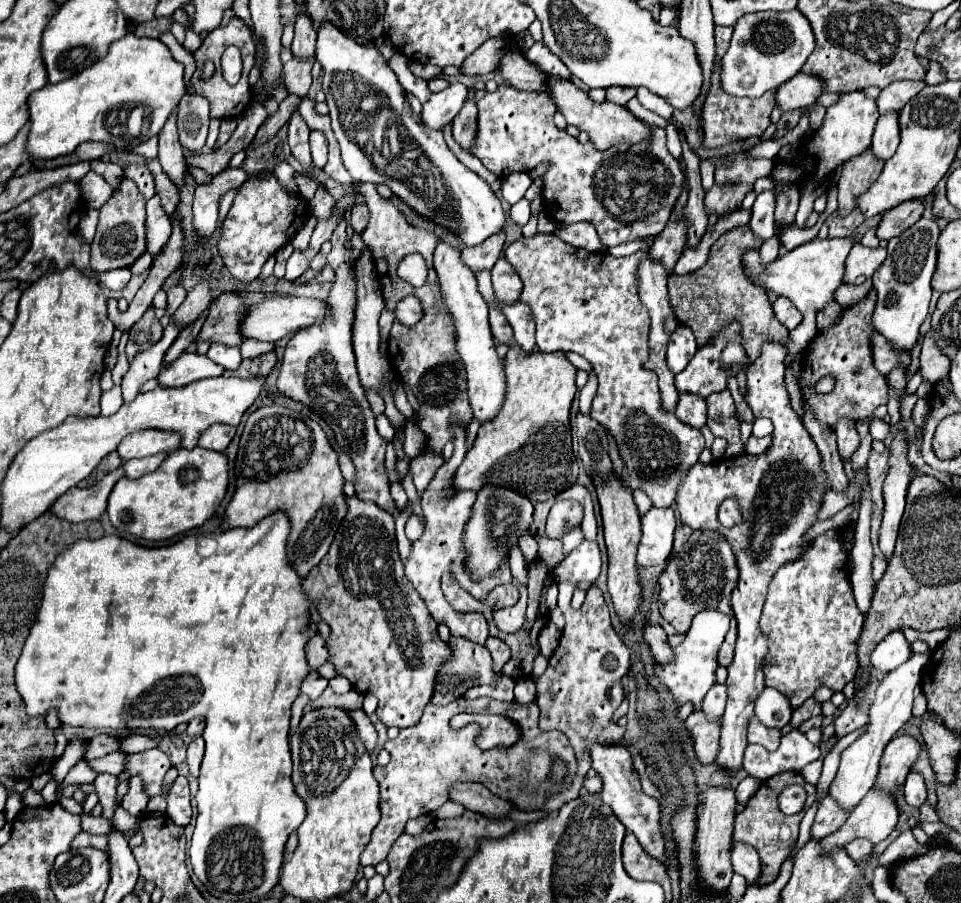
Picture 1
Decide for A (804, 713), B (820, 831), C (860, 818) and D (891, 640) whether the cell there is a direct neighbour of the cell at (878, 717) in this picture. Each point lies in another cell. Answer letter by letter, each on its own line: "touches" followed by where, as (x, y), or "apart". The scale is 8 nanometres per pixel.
A: apart
B: touches (838, 802)
C: touches (862, 798)
D: touches (900, 664)

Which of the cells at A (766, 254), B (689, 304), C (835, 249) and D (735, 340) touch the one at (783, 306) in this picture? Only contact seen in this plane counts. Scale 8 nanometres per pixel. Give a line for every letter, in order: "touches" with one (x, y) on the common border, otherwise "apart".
A: apart
B: touches (778, 319)
C: touches (793, 306)
D: apart

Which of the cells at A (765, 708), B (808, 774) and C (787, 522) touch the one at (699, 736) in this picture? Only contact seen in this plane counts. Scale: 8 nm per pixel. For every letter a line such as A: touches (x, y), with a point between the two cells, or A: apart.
A: apart
B: apart
C: touches (719, 739)

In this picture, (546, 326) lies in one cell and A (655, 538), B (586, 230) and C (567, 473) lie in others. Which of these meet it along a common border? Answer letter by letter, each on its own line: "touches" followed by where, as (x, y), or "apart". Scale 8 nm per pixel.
A: touches (661, 508)
B: touches (576, 246)
C: touches (551, 351)

